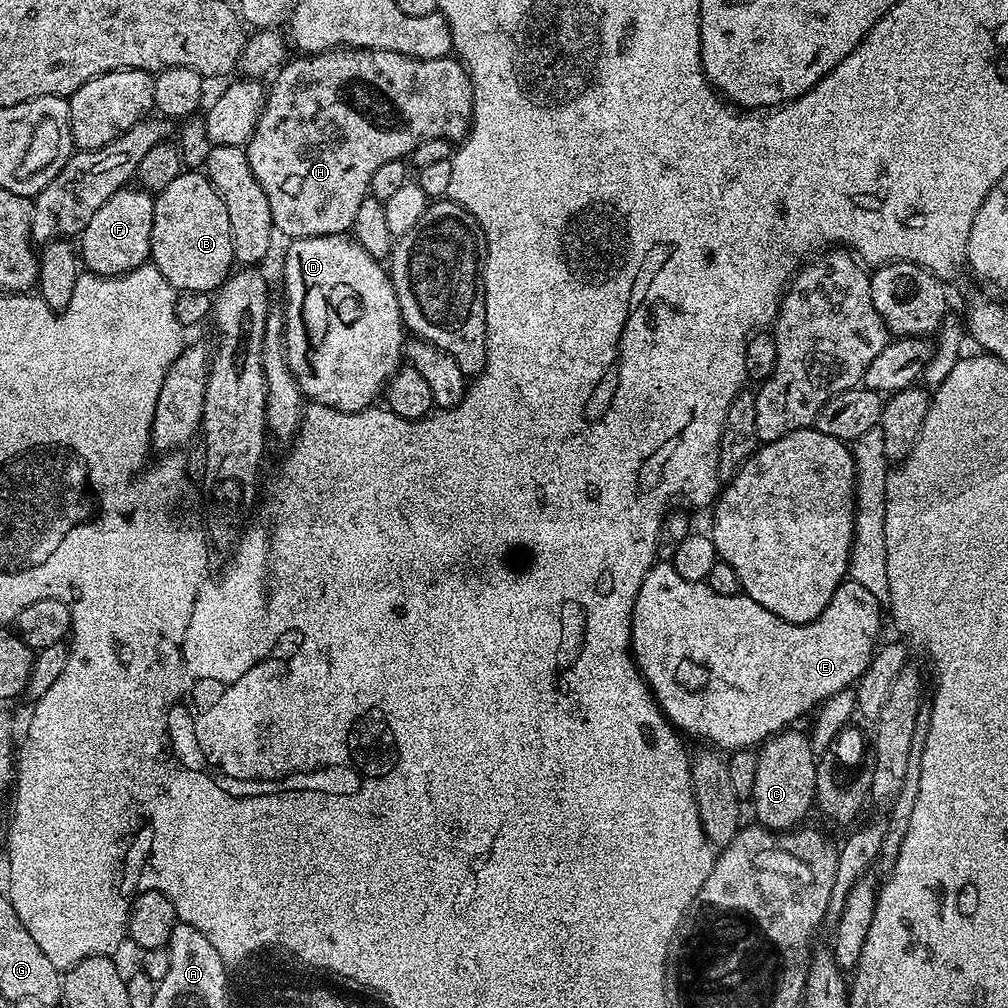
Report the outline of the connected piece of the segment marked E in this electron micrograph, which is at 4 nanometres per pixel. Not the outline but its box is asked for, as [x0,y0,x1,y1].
[632,562,882,750]

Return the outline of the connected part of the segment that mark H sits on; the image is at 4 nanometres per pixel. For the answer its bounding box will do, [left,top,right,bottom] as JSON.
[246,48,472,238]

